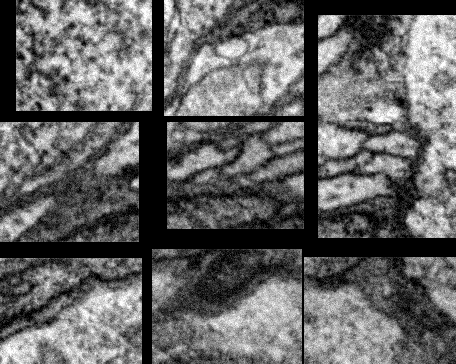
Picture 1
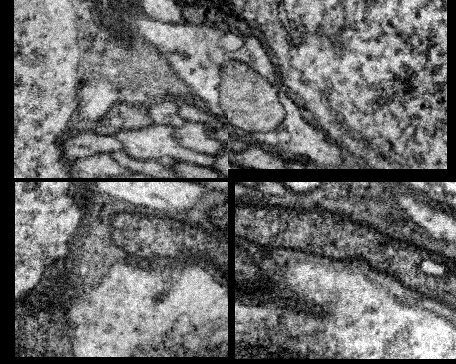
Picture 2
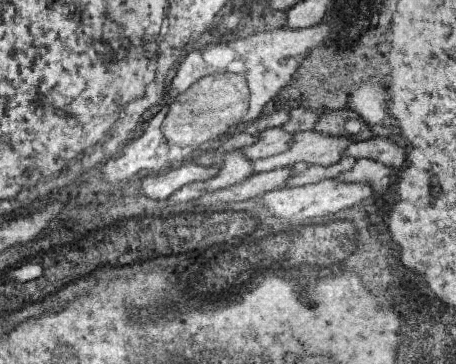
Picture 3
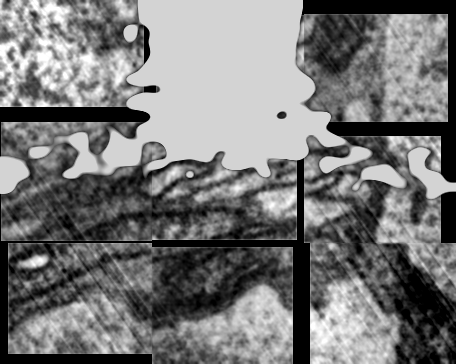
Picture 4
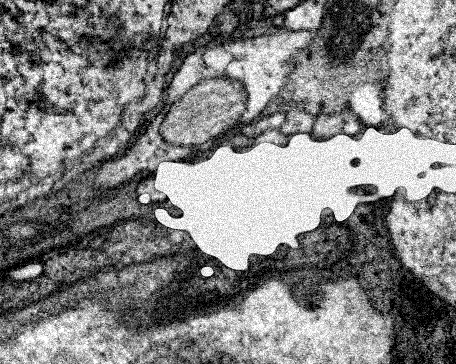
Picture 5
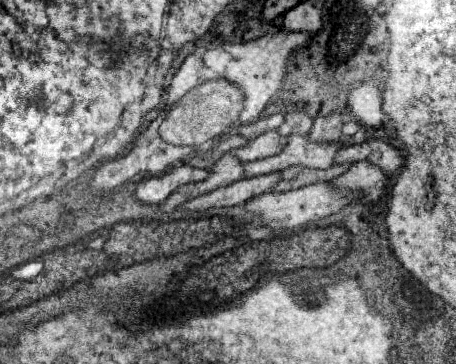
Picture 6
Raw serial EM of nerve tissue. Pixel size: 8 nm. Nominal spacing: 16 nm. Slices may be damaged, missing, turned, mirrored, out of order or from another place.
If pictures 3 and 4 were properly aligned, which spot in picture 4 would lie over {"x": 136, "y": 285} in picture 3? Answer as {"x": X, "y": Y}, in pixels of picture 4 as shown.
{"x": 144, "y": 274}

